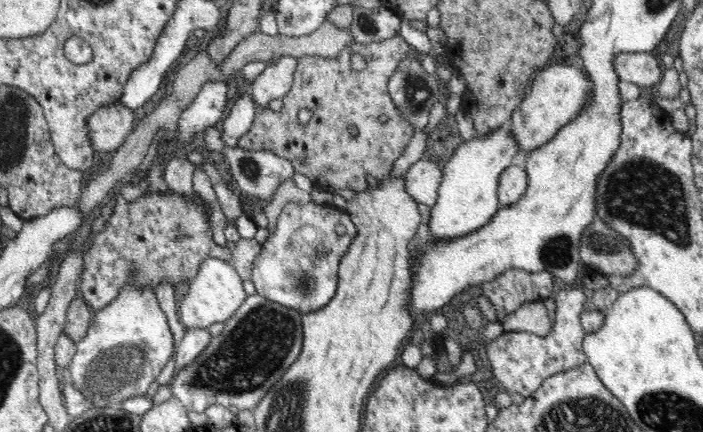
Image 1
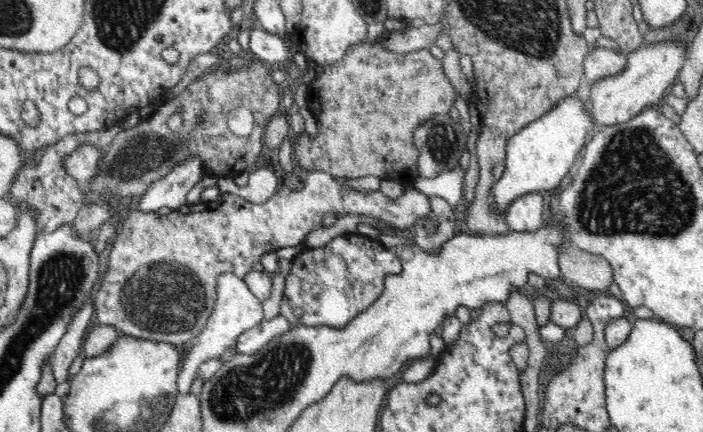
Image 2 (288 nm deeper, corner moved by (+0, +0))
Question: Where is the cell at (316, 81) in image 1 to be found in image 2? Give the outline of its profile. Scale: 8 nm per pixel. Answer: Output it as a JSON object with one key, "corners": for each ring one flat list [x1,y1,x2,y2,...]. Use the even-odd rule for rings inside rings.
{"corners":[[364,42,350,46,348,56,342,62,334,62,330,66,324,66,324,76,308,86,308,108,314,108,320,120,320,138,312,140,302,138,300,142,296,136,290,134,290,140,294,144,294,152,298,154,296,160,304,168,318,168,318,172,326,172,340,178,386,178,386,180,404,180,412,178,418,170,418,148,414,142,414,132,424,122,432,120,432,116,450,114,454,102,456,102,456,90,450,82,444,66,440,60,438,64,432,62,432,52,414,52,414,54,398,54,388,50,384,44,376,42]]}

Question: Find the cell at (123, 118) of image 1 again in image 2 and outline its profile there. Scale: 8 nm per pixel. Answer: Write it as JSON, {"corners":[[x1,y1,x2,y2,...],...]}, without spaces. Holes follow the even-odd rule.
{"corners":[[90,144,80,146,68,158,64,158,64,172,84,188,98,174,98,168,102,162,100,154,104,154,104,152]]}

